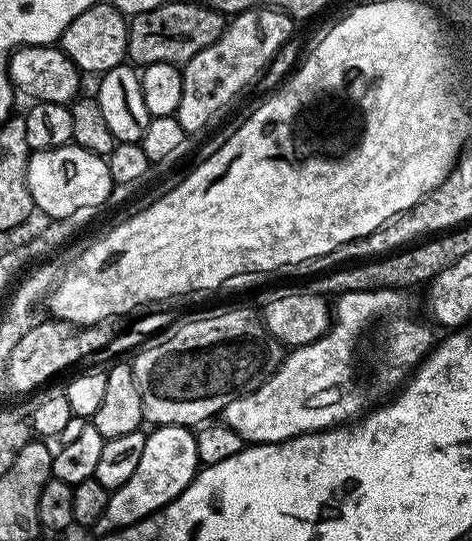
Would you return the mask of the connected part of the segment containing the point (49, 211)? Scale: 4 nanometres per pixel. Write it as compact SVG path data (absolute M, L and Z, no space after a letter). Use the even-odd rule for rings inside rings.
M73 142L60 148L32 151L27 157L27 185L32 205L53 220L65 218L84 206L102 209L113 189L106 159Z

